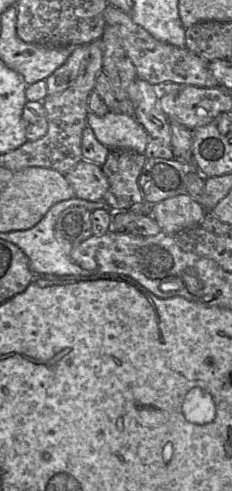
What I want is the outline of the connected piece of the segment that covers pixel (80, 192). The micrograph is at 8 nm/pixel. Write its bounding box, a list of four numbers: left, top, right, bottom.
[65,159,109,202]

